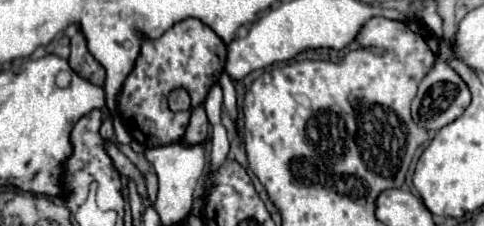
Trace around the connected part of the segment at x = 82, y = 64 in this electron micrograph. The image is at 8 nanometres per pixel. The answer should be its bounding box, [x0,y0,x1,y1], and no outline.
[70,31,106,85]

